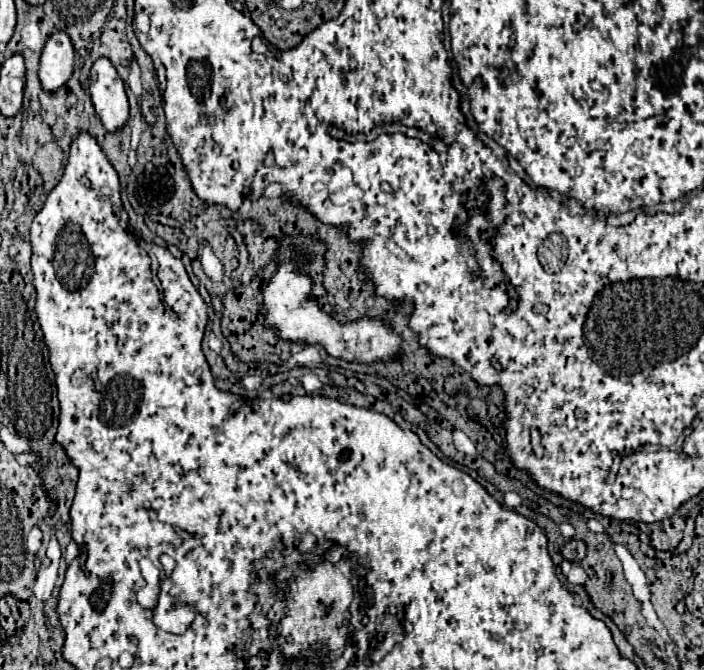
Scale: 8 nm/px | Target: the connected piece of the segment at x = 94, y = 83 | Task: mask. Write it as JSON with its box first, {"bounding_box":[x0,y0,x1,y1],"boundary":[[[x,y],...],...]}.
{"bounding_box":[90,58,128,132],"boundary":[[[108,58],[94,62],[90,70],[90,98],[108,132],[122,130],[128,120],[128,96],[124,82]]]}

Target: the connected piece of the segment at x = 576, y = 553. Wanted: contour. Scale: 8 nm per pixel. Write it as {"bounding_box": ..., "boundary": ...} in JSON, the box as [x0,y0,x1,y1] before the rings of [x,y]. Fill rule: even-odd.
{"bounding_box":[562,538,586,560],"boundary":[[[572,538],[572,540],[564,546],[562,556],[564,556],[566,560],[582,560],[582,558],[586,556],[586,544],[584,544],[582,540],[574,540],[574,538]]]}

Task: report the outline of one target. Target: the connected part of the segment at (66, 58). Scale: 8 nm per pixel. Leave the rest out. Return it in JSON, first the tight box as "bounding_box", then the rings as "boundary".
{"bounding_box":[40,32,74,92],"boundary":[[[56,32],[48,38],[40,58],[40,84],[46,92],[62,88],[74,72],[74,48],[68,34]]]}

